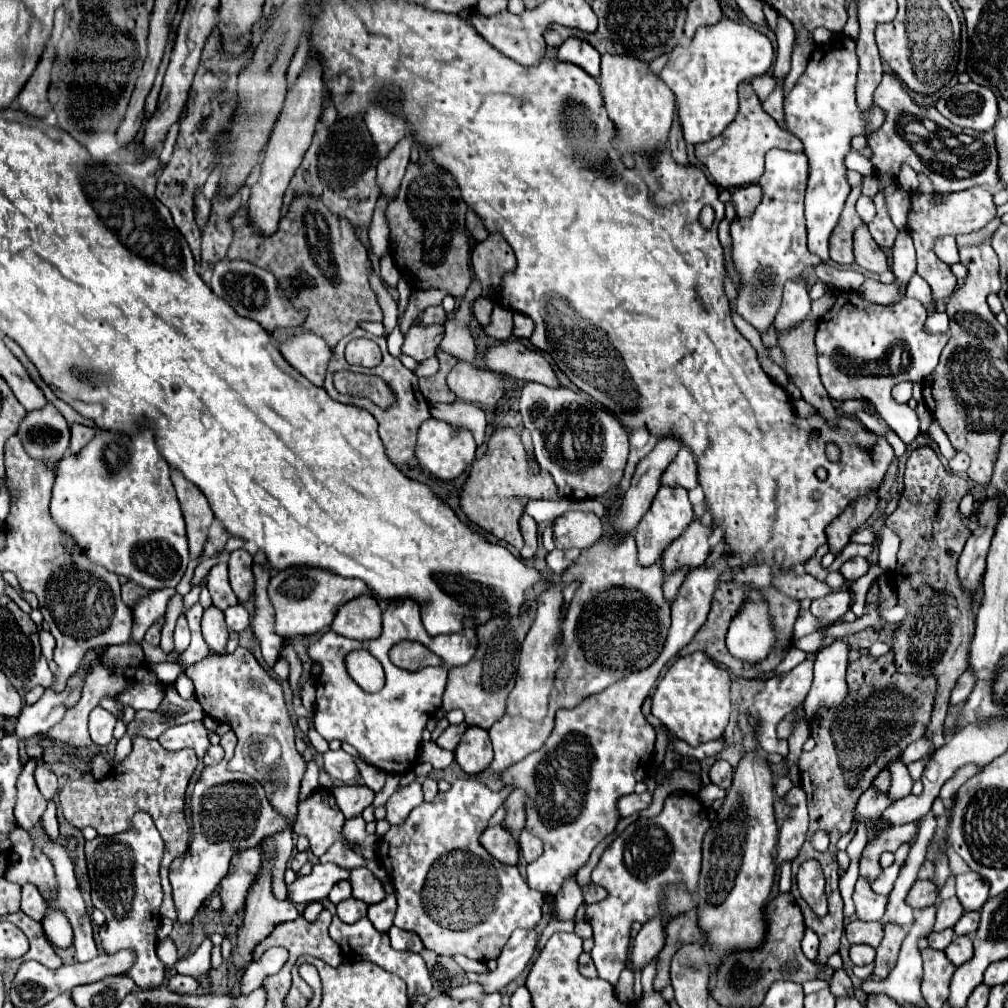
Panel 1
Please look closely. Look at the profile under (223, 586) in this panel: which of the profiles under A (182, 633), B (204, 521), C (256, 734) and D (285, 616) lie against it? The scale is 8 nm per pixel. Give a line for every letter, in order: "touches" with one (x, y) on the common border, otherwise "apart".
A: apart
B: apart
C: apart
D: apart

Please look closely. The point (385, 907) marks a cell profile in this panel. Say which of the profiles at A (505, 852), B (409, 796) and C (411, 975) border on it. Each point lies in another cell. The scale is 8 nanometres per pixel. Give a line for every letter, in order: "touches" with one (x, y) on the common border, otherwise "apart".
A: apart
B: apart
C: touches (374, 926)

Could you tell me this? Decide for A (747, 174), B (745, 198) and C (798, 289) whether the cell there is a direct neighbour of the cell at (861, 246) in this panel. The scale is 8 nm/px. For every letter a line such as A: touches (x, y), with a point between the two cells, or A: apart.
A: apart
B: apart
C: apart

